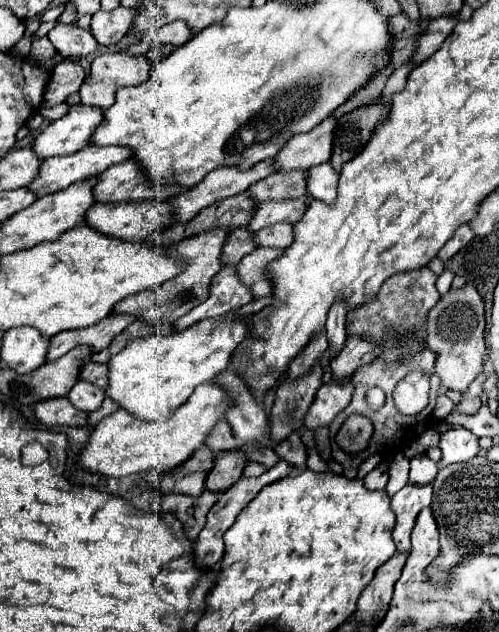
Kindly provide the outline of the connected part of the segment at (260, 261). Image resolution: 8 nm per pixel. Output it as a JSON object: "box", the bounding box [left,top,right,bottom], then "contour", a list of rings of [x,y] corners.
{"box":[237,247,285,299],"contour":[[[259,247],[237,265],[239,279],[247,283],[255,295],[255,299],[271,295],[273,293],[273,281],[269,275],[269,263],[275,261],[279,255],[283,255],[285,249],[275,247]]]}

